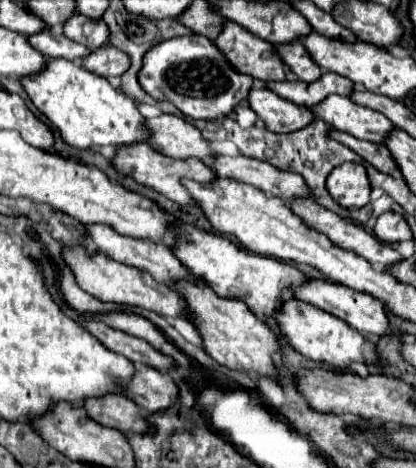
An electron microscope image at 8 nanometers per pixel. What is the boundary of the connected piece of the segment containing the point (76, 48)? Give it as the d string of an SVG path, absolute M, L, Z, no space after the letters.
M44 29L44 33L36 33L36 37L28 37L28 43L42 55L54 57L54 59L62 57L68 61L80 61L82 57L86 57L90 53L84 45L80 45L64 35L54 35L54 33L50 33L50 29Z

